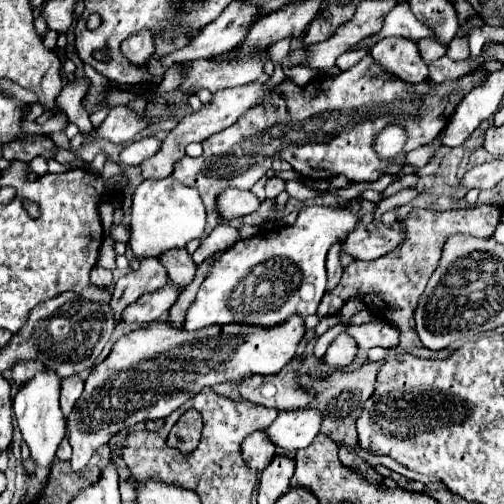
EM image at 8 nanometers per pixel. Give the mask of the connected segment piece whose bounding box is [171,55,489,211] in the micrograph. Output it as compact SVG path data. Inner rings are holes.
M365 55L357 65L341 71L335 79L321 73L303 87L279 83L279 93L283 93L285 99L281 95L267 97L267 105L243 113L237 123L203 141L203 155L199 159L181 159L171 177L195 187L207 211L215 209L215 199L223 189L251 189L271 169L273 157L291 163L305 179L345 175L351 183L375 181L389 165L389 161L381 159L373 149L383 127L397 121L397 125L407 131L409 141L397 157L397 163L401 163L405 153L431 143L447 127L461 99L471 89L483 85L487 75L485 69L477 69L457 81L433 83L427 79L419 85L407 85L407 81L399 81L381 69L381 65L375 65L371 55ZM343 117L349 117L347 121L351 123L337 127L339 131L331 137L331 121L343 121Z

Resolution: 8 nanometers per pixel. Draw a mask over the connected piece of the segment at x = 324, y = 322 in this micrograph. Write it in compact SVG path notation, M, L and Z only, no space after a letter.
M337 314L323 317L320 323L315 328L316 335L318 337L321 336L330 328L336 326L339 323L339 321L340 317Z

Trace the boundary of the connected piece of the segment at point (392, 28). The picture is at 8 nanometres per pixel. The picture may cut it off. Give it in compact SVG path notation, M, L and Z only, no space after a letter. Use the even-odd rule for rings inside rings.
M401 1L395 5L395 9L391 9L391 13L387 13L385 21L383 21L383 29L371 37L367 37L367 41L359 41L357 47L361 49L371 49L371 45L375 45L375 41L383 39L383 37L407 37L413 41L421 41L421 39L431 39L433 33L431 29L421 23L409 9L407 1Z

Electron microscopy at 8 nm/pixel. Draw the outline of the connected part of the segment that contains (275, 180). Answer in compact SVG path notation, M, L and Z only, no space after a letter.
M271 177L271 179L267 179L265 191L267 191L267 197L273 199L273 197L277 197L281 191L285 191L285 181L279 179L279 177Z

